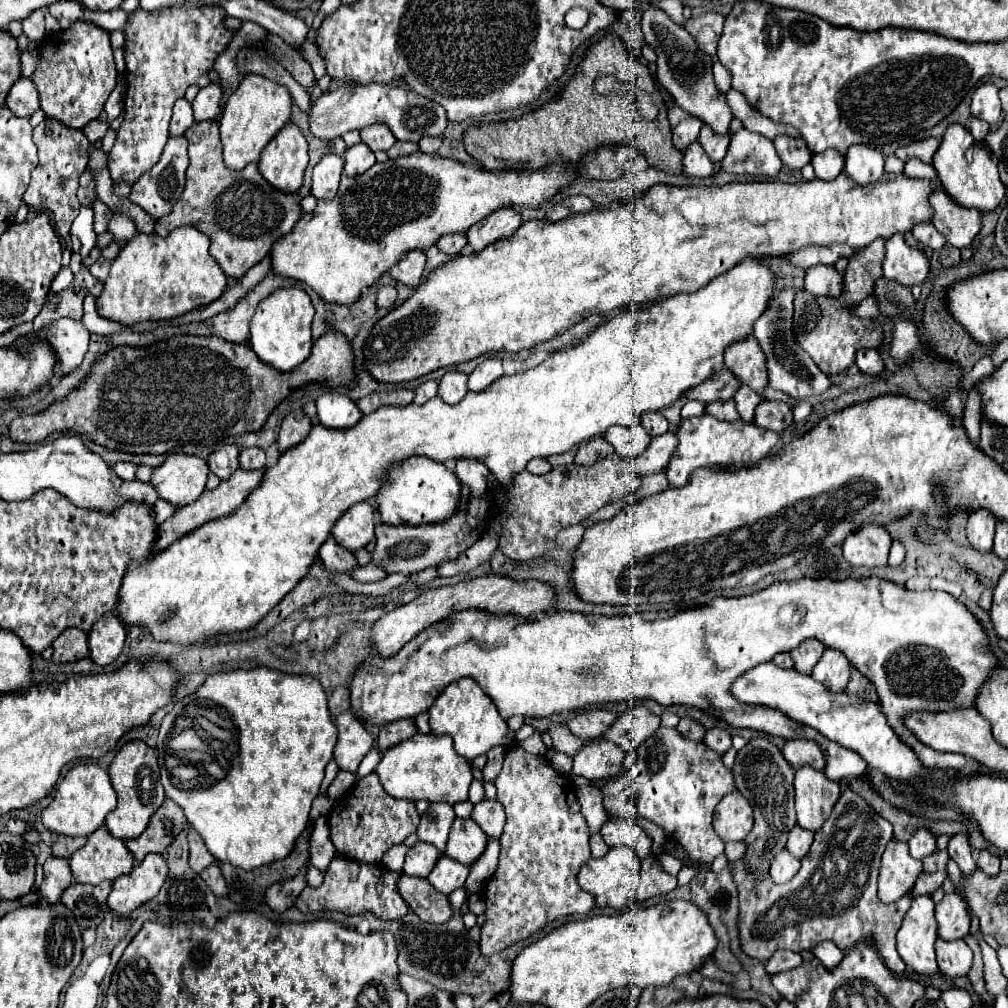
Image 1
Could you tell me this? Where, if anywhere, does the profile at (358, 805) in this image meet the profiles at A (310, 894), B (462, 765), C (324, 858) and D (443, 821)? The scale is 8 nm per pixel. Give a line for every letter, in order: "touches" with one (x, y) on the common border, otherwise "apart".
A: touches (363, 862)
B: touches (389, 793)
C: touches (329, 834)
D: touches (418, 824)

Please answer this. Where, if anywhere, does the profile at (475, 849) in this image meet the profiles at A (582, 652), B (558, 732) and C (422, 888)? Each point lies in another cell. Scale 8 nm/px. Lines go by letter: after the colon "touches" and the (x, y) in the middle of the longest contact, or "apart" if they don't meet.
A: apart
B: apart
C: apart

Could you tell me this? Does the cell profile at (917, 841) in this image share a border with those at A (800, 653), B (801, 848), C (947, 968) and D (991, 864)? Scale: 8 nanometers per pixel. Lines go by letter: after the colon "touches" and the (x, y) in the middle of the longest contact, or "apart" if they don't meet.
A: apart
B: apart
C: apart
D: apart

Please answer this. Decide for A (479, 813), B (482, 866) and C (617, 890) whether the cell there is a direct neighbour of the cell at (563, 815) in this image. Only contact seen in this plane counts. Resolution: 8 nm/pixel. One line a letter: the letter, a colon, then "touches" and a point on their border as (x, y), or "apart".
A: touches (505, 816)
B: touches (496, 866)
C: touches (578, 882)

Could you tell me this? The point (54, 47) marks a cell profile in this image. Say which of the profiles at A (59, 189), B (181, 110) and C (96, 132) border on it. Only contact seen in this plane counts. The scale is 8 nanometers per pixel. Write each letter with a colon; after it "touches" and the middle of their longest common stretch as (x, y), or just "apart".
A: touches (64, 125)
B: apart
C: touches (88, 123)

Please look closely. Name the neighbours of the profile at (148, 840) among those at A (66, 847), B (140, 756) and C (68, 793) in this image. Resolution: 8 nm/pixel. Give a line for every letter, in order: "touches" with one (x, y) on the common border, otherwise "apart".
A: apart
B: touches (148, 821)
C: apart

